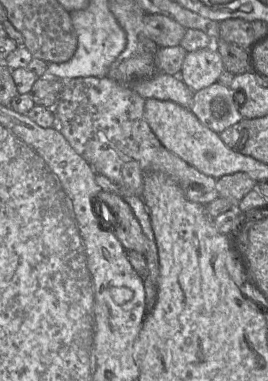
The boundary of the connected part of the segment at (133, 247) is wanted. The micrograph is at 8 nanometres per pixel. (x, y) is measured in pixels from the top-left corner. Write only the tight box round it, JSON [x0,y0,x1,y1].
[96,191,149,255]

